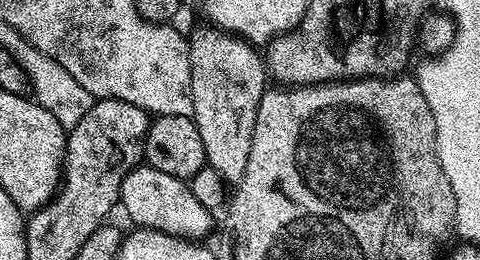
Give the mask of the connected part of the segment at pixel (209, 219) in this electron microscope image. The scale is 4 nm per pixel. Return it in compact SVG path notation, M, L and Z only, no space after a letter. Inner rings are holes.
M142 164L134 168L127 175L121 185L120 209L129 213L129 218L137 228L147 230L162 230L165 234L174 234L177 238L187 238L190 240L205 240L209 234L209 229L213 226L214 215L199 200L195 200L194 193L191 192L188 181L175 176L167 176L167 172L159 172L154 166Z

